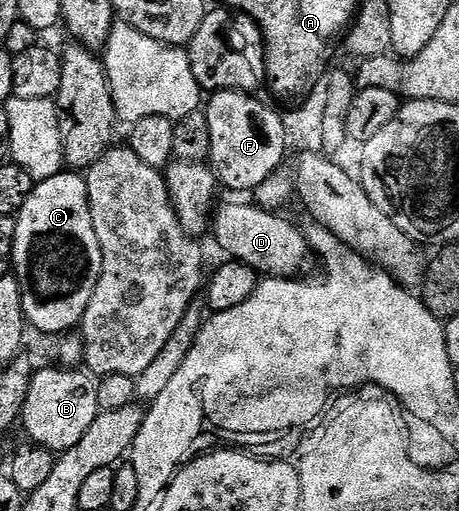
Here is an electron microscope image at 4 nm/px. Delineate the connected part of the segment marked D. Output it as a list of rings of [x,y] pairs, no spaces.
[[[229,203],[218,206],[209,227],[216,245],[234,262],[248,265],[257,274],[268,278],[296,278],[311,256],[306,236],[276,212],[250,203]]]

